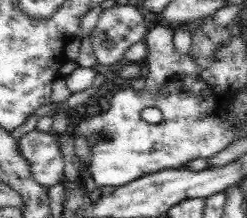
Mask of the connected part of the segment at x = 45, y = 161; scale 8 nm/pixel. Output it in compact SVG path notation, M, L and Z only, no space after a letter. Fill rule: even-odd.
M37 130L29 131L17 140L17 148L29 163L31 178L37 184L48 188L63 179L63 157L51 135Z

